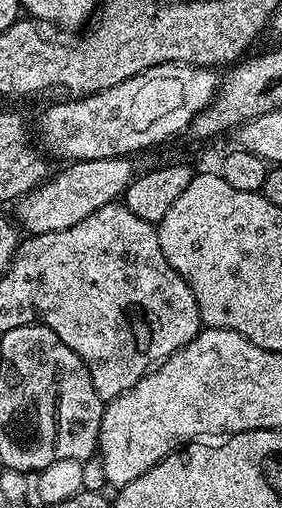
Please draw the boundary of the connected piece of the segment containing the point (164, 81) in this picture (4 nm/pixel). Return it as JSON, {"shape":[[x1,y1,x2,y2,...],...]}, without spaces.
{"shape":[[187,62,153,66,112,88,74,96,48,107,38,122,41,145,47,155,55,154,70,162,134,156,137,150,158,146,181,130,189,131,194,117,214,99,219,89,219,71,209,66,189,66]]}

